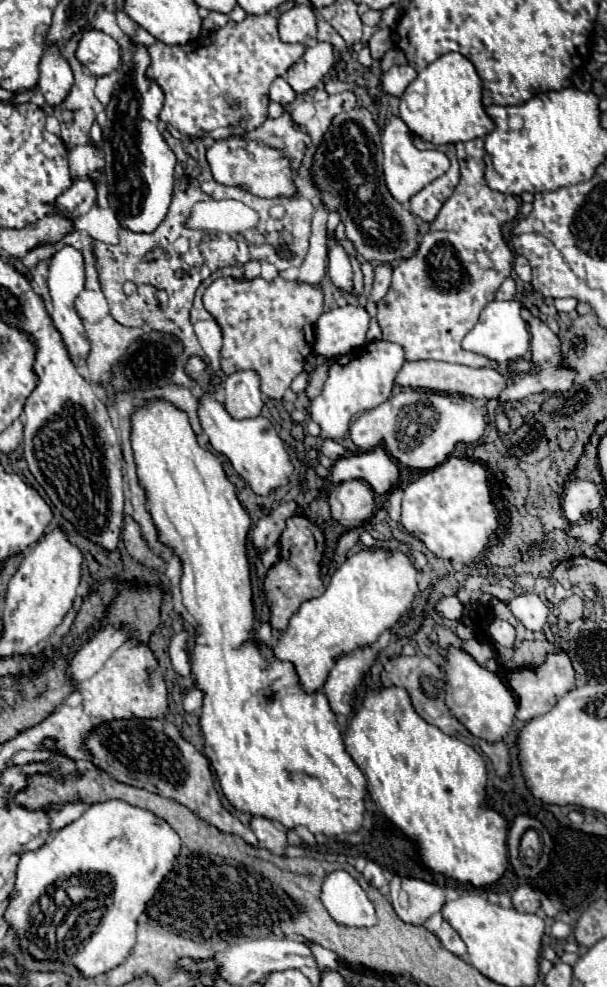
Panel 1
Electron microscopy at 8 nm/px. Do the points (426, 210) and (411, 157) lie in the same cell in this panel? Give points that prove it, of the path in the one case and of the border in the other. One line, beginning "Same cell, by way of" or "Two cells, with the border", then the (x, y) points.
Two cells, with the border (408, 205), (409, 200), (418, 191), (424, 189), (428, 183), (441, 177), (444, 173)

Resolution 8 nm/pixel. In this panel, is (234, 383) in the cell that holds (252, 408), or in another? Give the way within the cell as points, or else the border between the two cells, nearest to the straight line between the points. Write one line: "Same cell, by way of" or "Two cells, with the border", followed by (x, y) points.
Same cell, by way of (237, 395)

